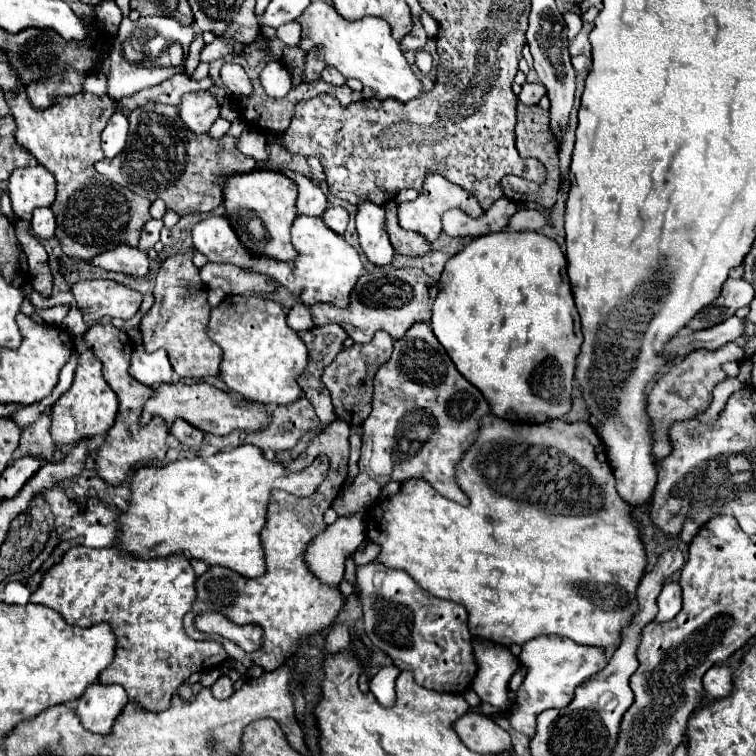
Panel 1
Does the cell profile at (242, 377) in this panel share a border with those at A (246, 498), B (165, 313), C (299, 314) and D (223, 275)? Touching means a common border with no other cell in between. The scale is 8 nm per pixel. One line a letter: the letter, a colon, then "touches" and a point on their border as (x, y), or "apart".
A: apart
B: touches (214, 342)
C: touches (288, 325)
D: touches (248, 294)

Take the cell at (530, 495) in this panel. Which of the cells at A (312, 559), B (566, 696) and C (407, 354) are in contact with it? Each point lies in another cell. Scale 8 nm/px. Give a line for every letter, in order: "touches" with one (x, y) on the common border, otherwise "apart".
A: touches (364, 528)
B: touches (564, 637)
C: touches (455, 474)

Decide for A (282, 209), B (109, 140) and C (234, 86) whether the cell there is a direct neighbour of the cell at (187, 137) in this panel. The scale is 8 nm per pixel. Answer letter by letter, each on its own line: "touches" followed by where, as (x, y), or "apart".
A: touches (226, 175)
B: touches (126, 141)
C: apart

